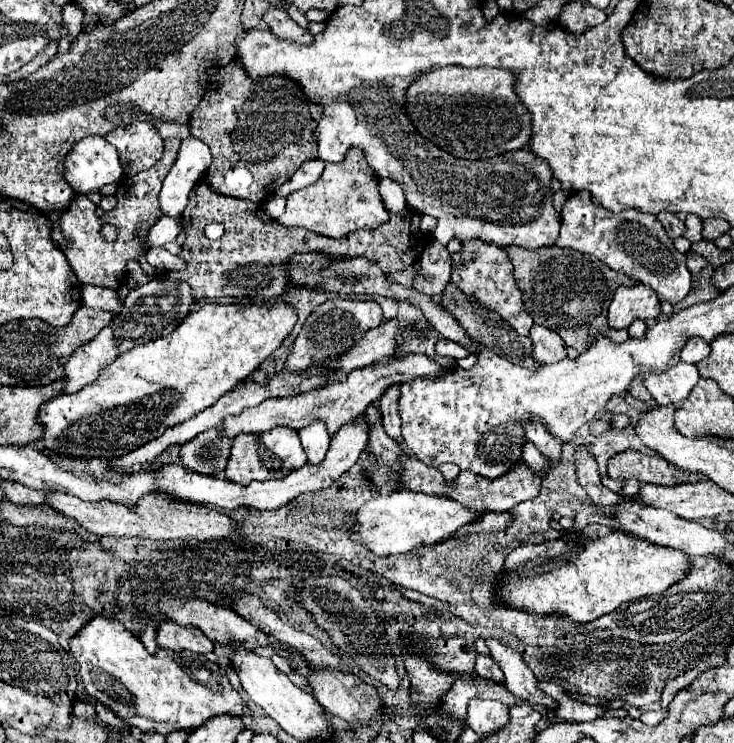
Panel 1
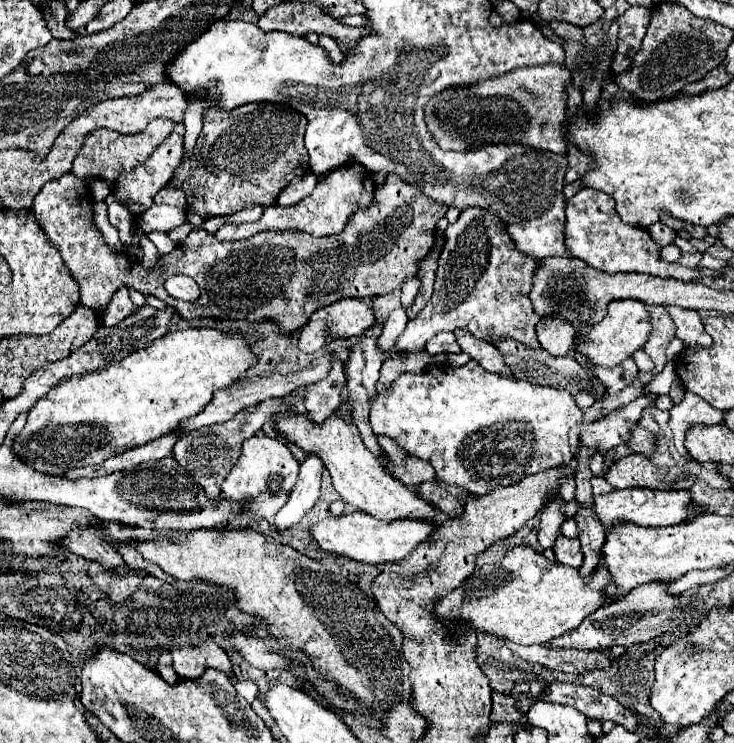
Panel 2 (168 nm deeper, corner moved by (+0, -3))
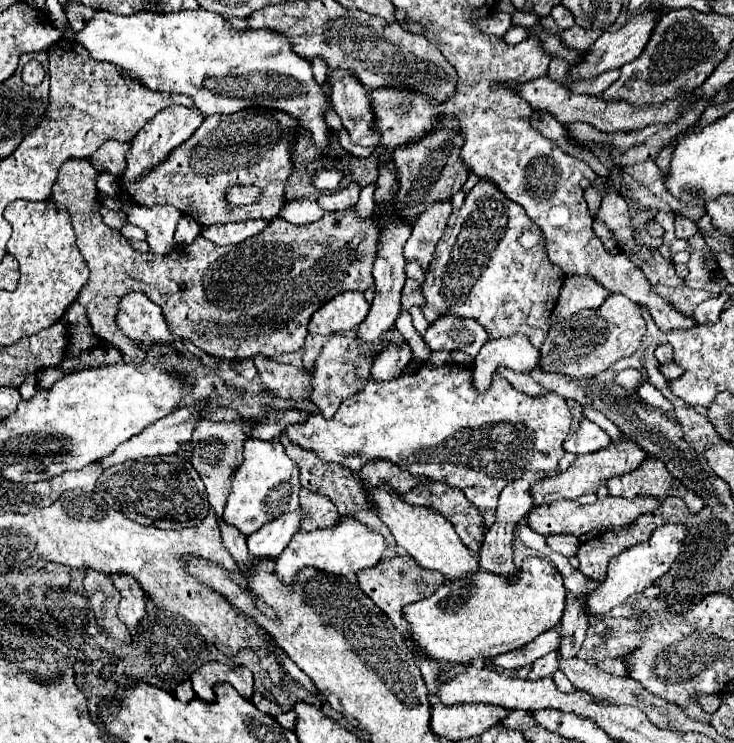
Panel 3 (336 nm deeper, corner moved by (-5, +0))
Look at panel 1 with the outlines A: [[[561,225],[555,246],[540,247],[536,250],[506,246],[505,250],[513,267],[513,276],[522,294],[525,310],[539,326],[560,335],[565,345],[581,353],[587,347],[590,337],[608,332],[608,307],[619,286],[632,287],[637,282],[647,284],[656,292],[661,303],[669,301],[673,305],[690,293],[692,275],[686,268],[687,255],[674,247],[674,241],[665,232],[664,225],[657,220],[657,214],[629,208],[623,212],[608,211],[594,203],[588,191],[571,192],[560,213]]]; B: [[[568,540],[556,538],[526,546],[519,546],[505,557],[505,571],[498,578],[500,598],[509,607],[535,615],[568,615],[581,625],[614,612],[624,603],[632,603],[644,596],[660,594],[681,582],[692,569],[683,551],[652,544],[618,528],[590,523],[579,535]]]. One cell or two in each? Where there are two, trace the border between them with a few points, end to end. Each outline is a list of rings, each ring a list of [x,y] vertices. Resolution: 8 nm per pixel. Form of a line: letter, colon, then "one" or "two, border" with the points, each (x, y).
A: two, border (556, 245), (570, 247), (583, 253), (591, 254), (614, 270), (625, 273), (637, 281)
B: one

